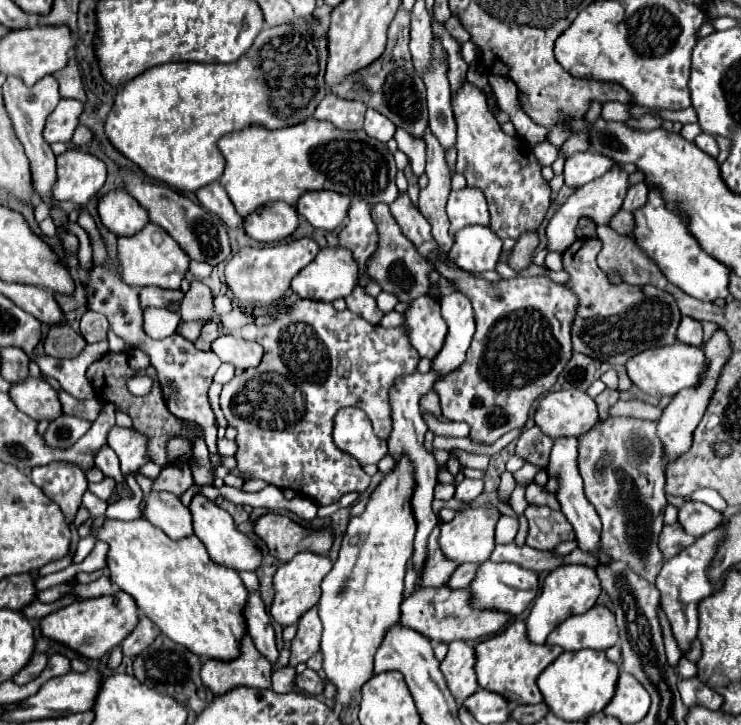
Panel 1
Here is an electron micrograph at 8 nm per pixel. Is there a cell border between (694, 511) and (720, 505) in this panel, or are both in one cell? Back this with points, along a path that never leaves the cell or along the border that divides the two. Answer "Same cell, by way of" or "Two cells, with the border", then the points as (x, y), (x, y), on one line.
Two cells, with the border (690, 499), (693, 501), (703, 502), (704, 504), (711, 506), (714, 510), (717, 510), (718, 512), (721, 512), (723, 514)

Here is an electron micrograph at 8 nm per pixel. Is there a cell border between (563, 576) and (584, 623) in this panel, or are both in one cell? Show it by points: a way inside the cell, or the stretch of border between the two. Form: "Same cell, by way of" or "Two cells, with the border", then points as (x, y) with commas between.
Two cells, with the border (545, 643), (547, 636), (563, 620), (567, 620), (569, 616), (575, 614), (584, 614), (599, 603)

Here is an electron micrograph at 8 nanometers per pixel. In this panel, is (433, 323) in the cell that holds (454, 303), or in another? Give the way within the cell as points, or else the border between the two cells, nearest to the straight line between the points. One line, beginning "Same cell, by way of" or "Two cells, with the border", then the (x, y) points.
Two cells, with the border (431, 359), (438, 355), (439, 350), (441, 350), (443, 344), (445, 343), (445, 336), (448, 332), (446, 320), (443, 318), (441, 312), (440, 299)

